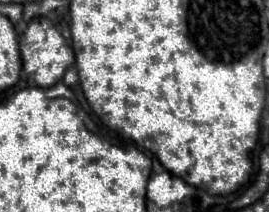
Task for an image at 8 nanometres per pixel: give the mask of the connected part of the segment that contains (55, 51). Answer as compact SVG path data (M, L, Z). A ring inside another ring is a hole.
M35 17L29 23L27 31L19 39L19 49L23 57L23 69L35 79L39 87L55 85L63 77L63 73L75 63L73 49L67 45L63 35L55 29L55 25L47 17Z

